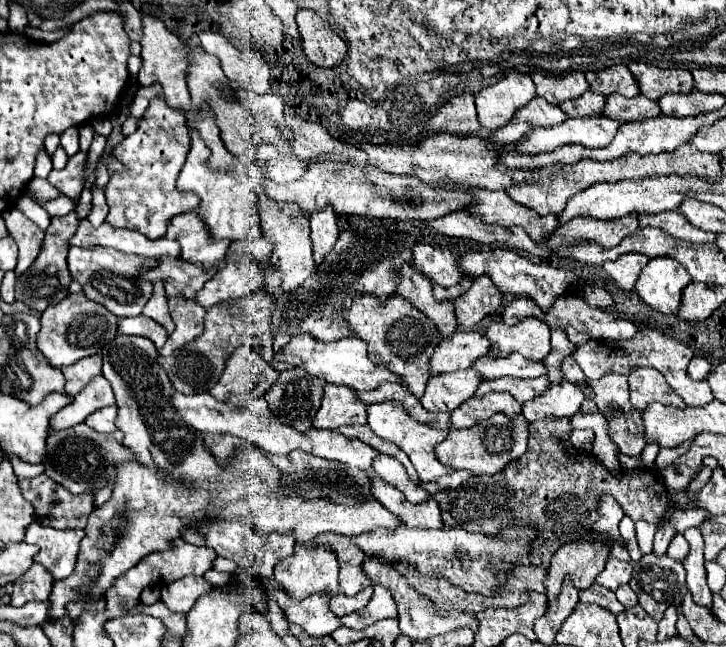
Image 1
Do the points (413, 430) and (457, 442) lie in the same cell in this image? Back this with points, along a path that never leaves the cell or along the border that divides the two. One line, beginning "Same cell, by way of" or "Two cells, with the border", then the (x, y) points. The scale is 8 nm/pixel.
Two cells, with the border (448, 431), (448, 438), (435, 448), (435, 454), (439, 462), (442, 462), (445, 466), (450, 466), (454, 471)

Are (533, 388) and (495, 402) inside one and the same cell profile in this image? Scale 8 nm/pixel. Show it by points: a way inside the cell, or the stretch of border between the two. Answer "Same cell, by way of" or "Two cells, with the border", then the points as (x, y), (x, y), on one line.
Two cells, with the border (475, 397), (481, 397), (485, 394), (494, 391), (504, 392), (512, 394), (512, 397), (515, 398), (515, 400), (519, 402), (520, 405), (523, 405)

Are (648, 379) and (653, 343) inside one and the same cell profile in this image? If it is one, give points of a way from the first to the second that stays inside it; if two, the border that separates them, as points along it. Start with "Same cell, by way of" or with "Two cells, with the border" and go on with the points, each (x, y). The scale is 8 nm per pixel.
Two cells, with the border (628, 377), (635, 368), (649, 367), (658, 370), (665, 377), (670, 389), (685, 401), (686, 407)

